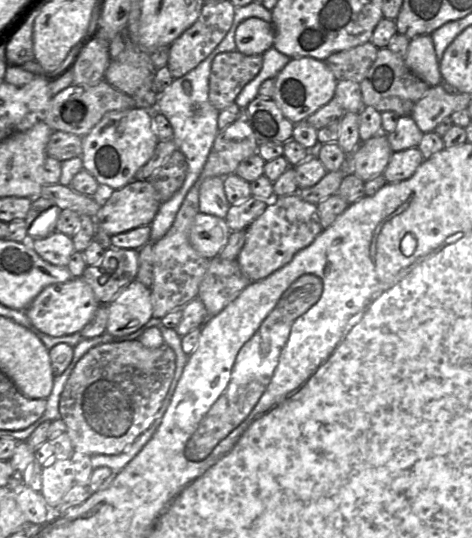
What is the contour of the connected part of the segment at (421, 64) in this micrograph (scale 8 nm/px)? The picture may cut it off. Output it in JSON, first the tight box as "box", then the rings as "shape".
{"box":[405,35,443,87],"shape":[[[431,35],[418,36],[410,40],[405,63],[412,73],[430,87],[443,83]]]}

